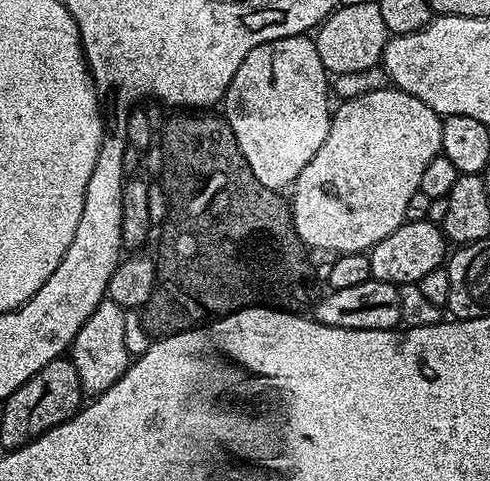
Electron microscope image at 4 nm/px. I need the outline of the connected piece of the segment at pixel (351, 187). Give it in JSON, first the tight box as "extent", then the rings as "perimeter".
{"extent":[289,86,443,256],"perimeter":[[[384,86],[340,101],[331,115],[325,144],[317,148],[317,156],[301,168],[293,183],[295,199],[292,197],[289,205],[297,236],[301,236],[303,245],[312,251],[332,250],[335,256],[370,251],[407,221],[409,200],[419,193],[425,170],[442,152],[443,118],[419,97]]]}

